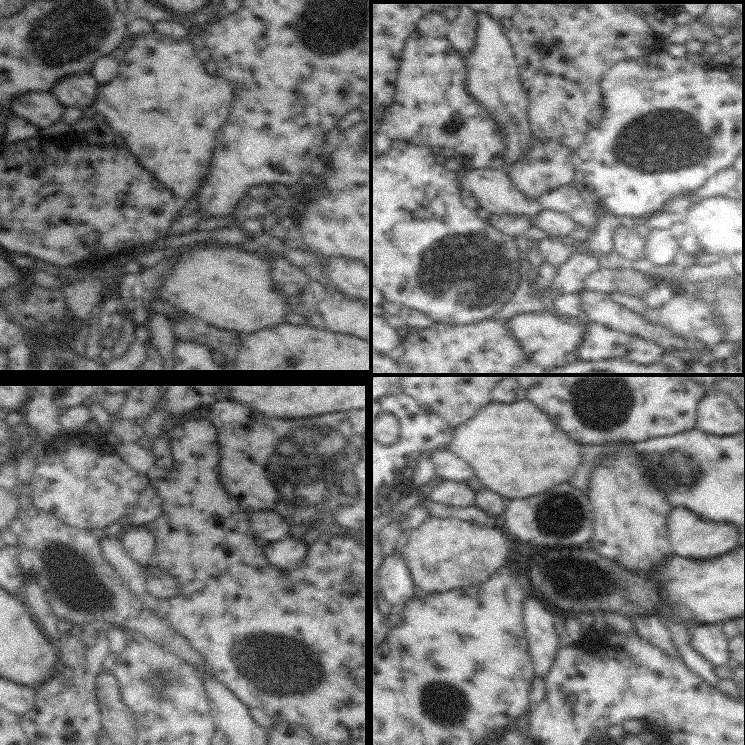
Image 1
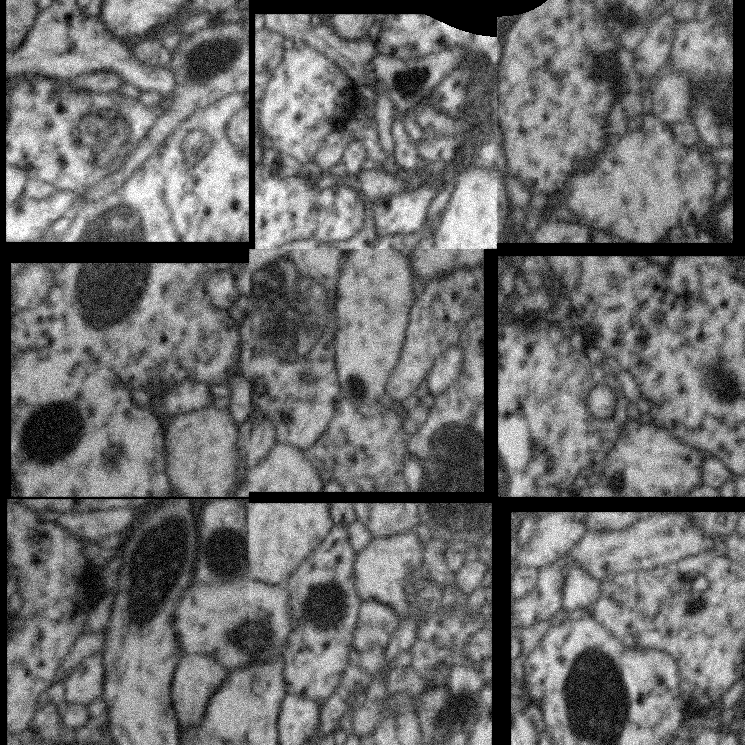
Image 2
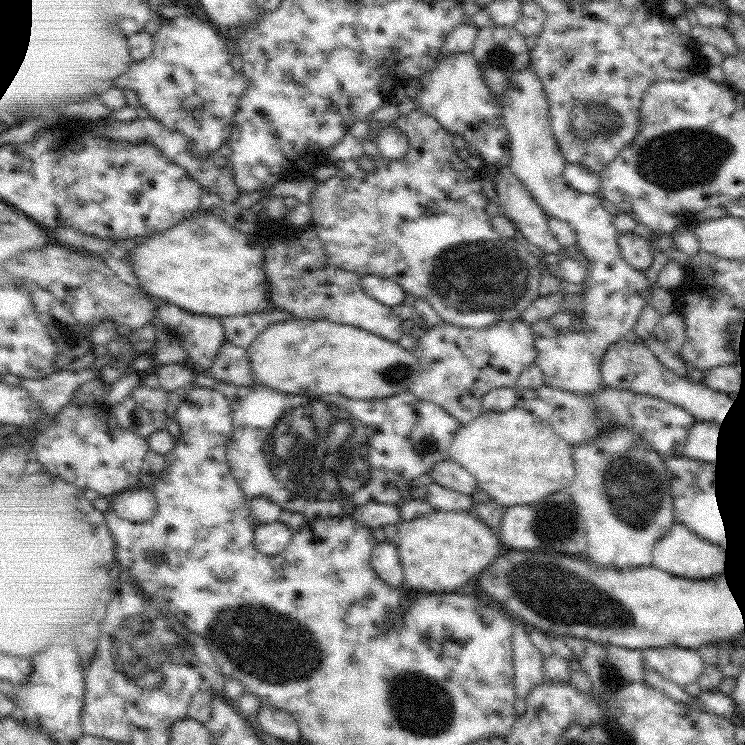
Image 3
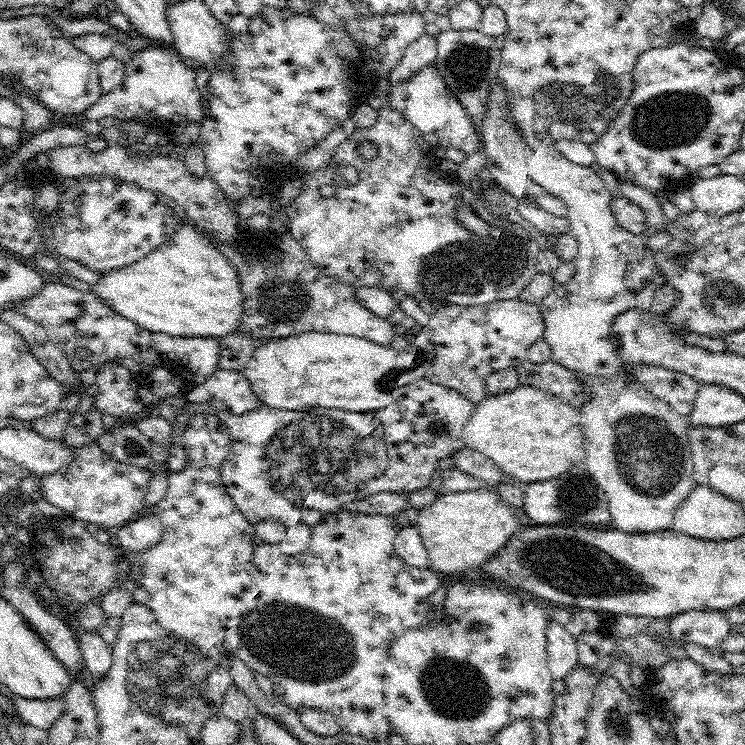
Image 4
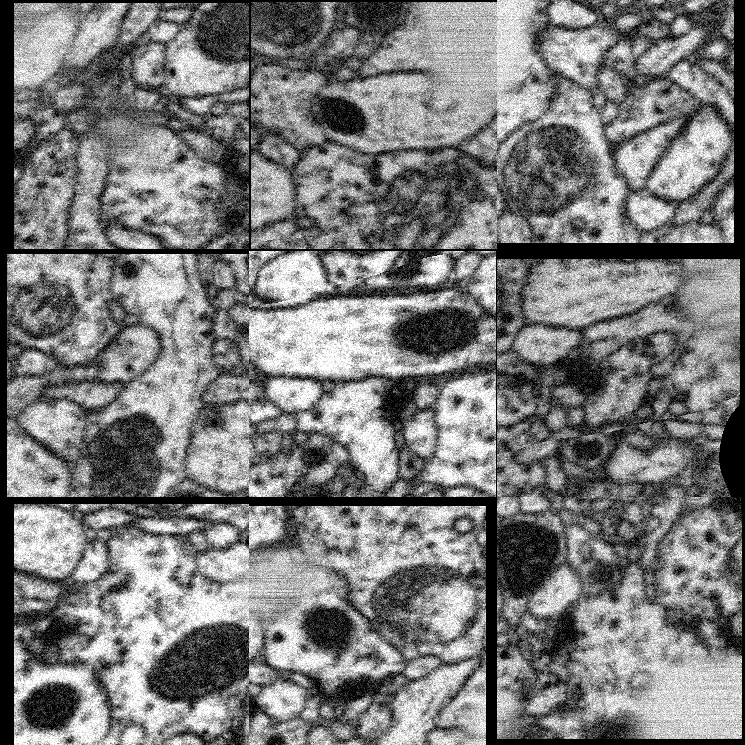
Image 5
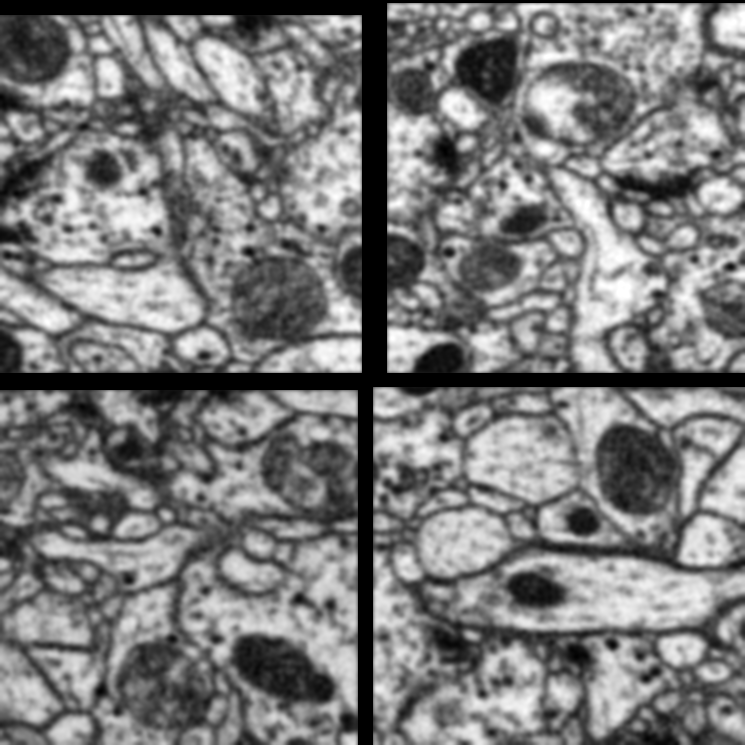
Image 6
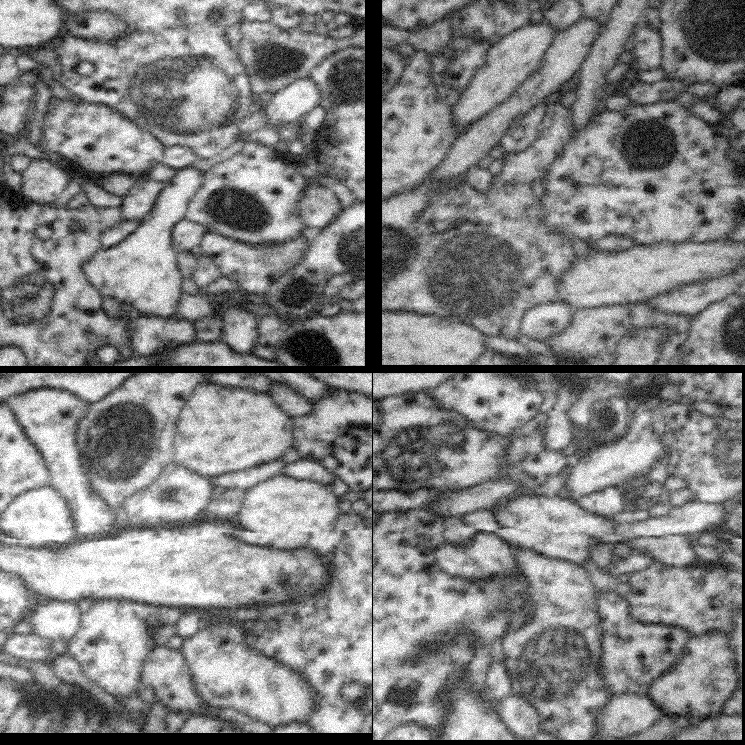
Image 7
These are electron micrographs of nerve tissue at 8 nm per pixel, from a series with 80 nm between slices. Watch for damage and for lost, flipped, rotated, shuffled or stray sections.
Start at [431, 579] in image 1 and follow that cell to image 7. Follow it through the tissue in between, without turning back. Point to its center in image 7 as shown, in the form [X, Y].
[282, 512]

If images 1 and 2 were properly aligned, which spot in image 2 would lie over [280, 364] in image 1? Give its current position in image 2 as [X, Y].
[373, 280]

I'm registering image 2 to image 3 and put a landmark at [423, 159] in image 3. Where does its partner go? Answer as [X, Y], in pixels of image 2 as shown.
[587, 431]

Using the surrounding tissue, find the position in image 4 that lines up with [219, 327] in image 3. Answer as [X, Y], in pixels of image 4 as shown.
[209, 350]

